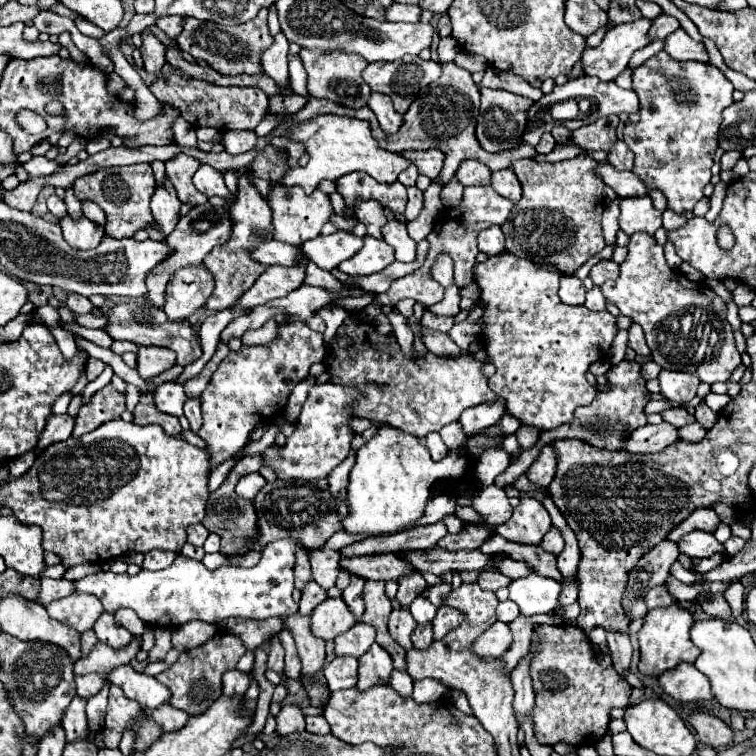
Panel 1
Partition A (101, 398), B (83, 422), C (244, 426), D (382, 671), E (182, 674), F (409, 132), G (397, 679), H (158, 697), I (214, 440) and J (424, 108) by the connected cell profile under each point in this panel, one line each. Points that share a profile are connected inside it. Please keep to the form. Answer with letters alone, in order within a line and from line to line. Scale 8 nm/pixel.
A B
C I
D
E
F J
G
H

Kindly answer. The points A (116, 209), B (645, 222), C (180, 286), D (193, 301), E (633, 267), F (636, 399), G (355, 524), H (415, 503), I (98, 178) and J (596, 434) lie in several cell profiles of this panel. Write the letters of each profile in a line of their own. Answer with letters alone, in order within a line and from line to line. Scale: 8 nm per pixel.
A I
B
C D
E
F J
G H

